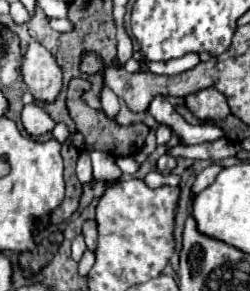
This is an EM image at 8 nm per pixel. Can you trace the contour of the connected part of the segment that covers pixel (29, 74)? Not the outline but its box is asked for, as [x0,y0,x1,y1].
[22,43,62,101]

